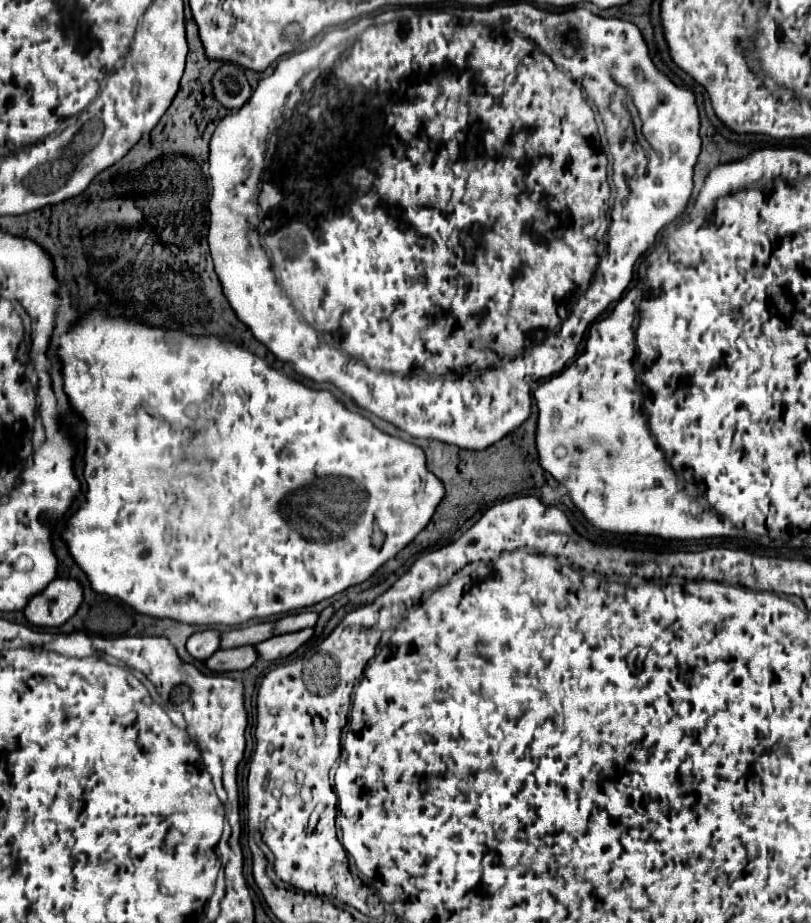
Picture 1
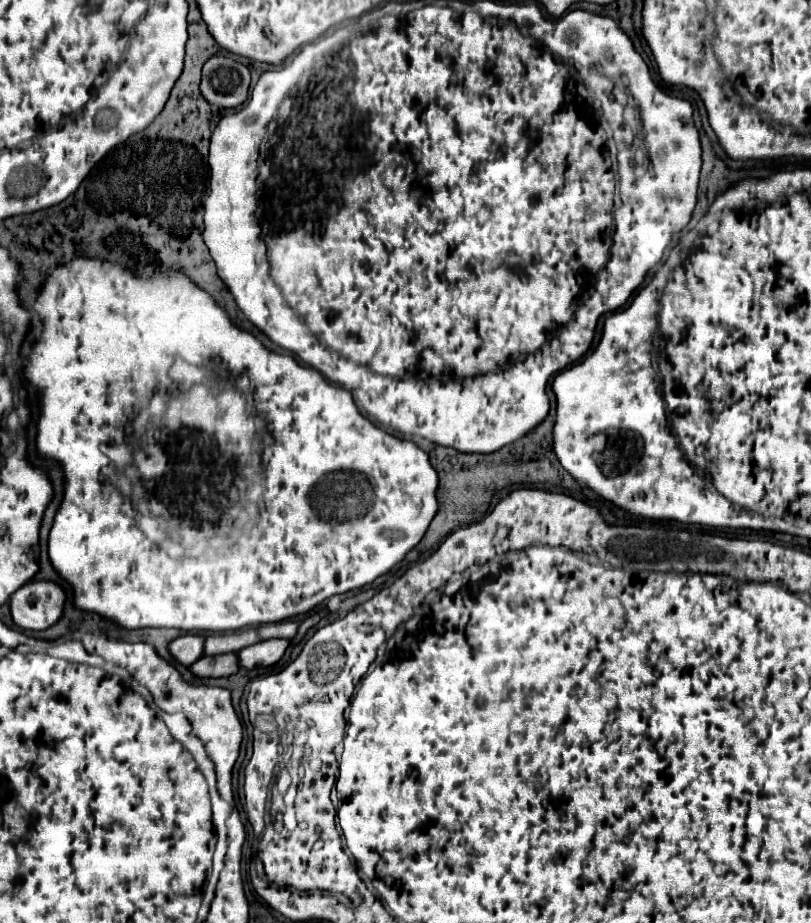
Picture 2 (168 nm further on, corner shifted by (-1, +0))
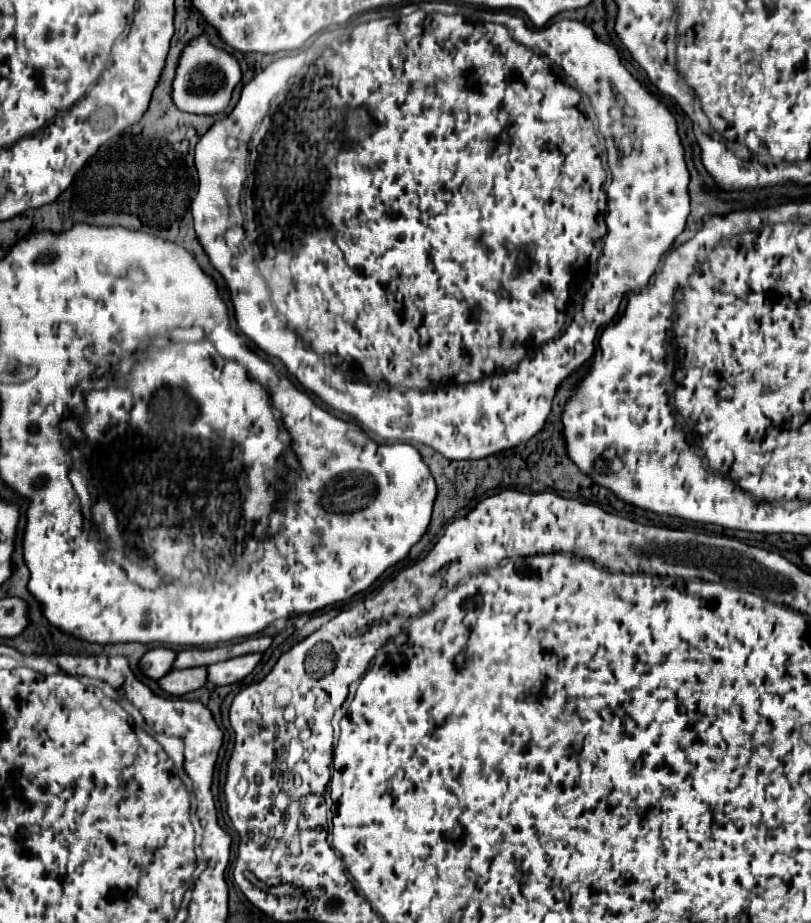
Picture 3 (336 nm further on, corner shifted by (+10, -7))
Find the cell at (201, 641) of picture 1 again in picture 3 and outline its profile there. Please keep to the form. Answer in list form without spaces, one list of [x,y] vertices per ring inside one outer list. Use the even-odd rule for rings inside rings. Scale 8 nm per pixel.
[[[155,647],[149,649],[141,661],[139,661],[139,669],[149,677],[149,679],[161,679],[161,675],[167,675],[173,667],[175,661],[175,651],[165,649],[165,647]]]

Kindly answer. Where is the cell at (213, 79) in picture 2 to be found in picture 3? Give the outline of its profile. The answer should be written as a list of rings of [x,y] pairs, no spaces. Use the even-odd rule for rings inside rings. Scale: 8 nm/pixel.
[[[203,33],[197,39],[191,39],[179,57],[175,79],[171,83],[171,99],[179,111],[195,115],[215,115],[225,111],[231,101],[231,93],[239,81],[241,67],[235,55],[211,45],[209,37]]]

